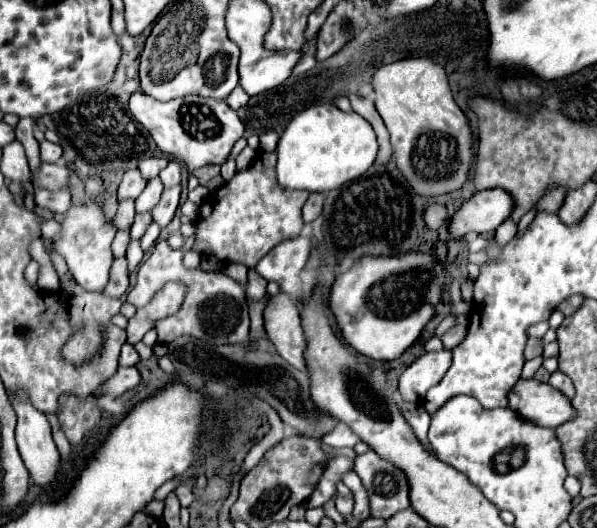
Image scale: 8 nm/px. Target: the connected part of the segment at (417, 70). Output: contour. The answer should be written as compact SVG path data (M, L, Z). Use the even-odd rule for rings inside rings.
M399 60L389 66L381 66L375 72L371 84L375 88L377 112L381 114L391 134L395 164L401 176L419 196L441 196L457 192L469 178L469 170L475 160L475 136L469 118L453 100L447 72L439 64L433 64L433 60Z

